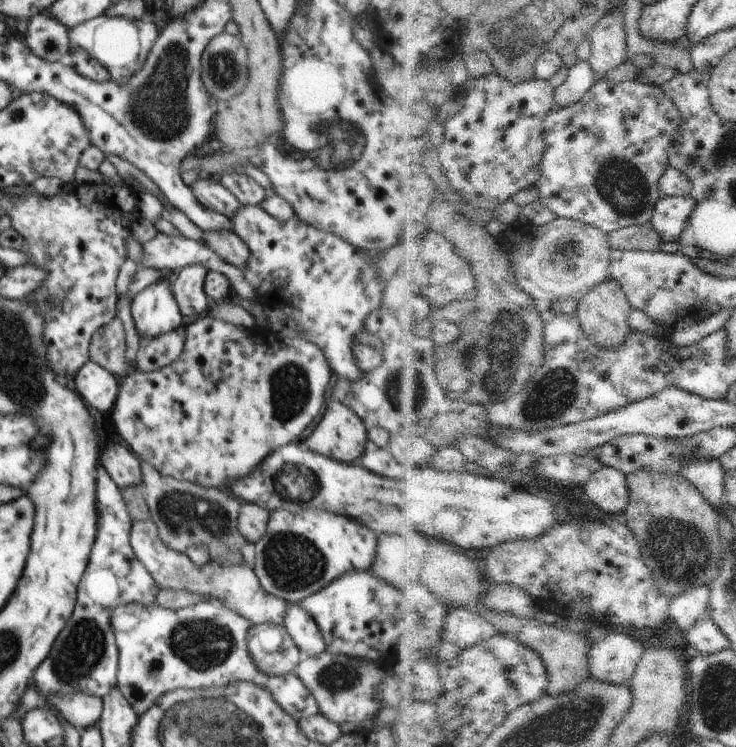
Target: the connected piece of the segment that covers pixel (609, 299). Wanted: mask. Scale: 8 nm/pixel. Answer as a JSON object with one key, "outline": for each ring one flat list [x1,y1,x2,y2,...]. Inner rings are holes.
{"outline":[[610,278,608,281,601,282,601,285,580,300,577,315,581,318,586,332,592,336,594,342,607,349,617,349,629,340,629,334,633,331,629,323,633,309,621,282]]}

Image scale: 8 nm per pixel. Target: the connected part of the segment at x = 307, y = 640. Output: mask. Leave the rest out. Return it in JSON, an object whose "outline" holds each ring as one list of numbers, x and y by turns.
{"outline":[[299,604,288,605,283,625,303,657,316,657,325,651,327,644,316,621]]}

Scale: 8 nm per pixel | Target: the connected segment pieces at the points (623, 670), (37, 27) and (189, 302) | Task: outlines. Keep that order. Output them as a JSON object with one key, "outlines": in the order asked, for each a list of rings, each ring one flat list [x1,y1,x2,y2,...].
{"outlines":[[[613,628,590,653,592,677,603,683,628,684,645,652,644,644,627,636,626,630]],[[47,10,29,20,23,40,38,58,51,63,60,62,66,52,71,52,69,30,54,20]],[[203,264,188,265,170,280,182,316,198,316,210,308,212,303,203,287,209,272]]]}

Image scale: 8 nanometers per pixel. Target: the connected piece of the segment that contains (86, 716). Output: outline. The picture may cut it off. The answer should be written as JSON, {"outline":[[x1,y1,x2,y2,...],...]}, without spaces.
{"outline":[[86,693,53,695,46,697,45,700,72,726,80,730,96,725,103,709,103,699]]}

